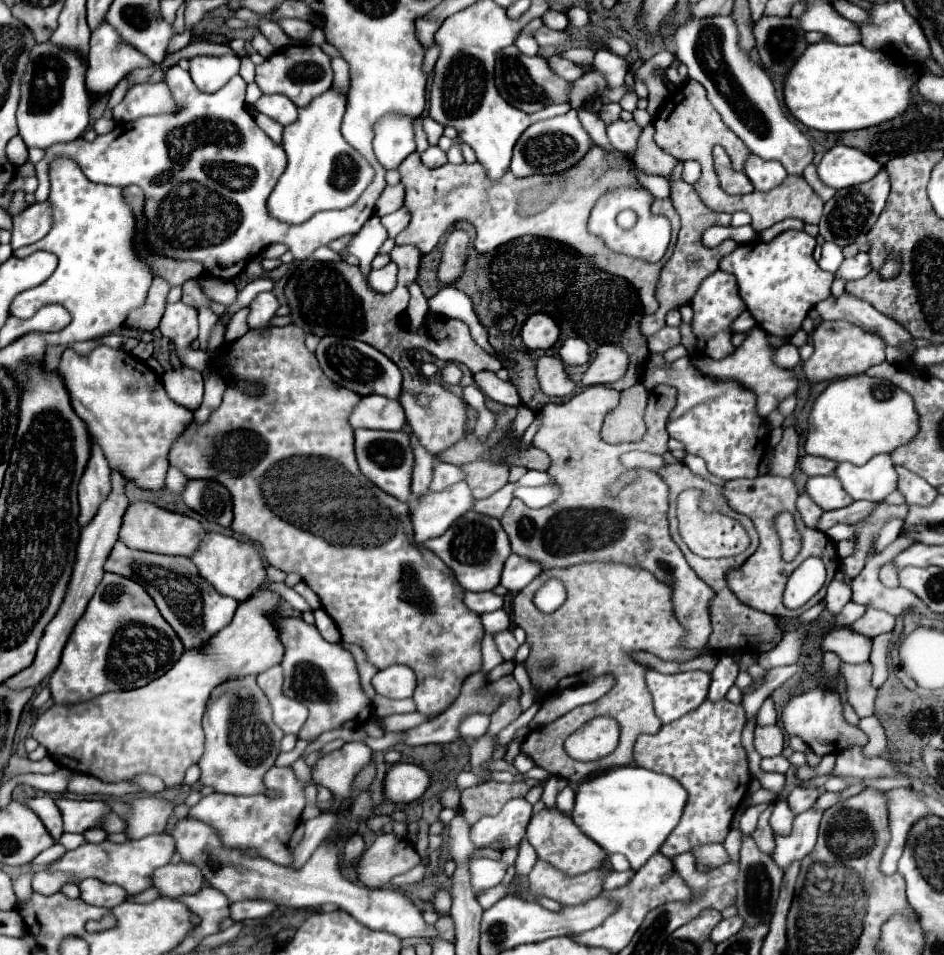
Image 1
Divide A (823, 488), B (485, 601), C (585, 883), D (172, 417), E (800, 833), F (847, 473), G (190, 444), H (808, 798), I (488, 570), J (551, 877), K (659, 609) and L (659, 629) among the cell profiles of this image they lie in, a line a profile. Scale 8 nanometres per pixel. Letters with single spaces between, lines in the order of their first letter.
A
B
C J
D
E
F
G
H
I
K L

